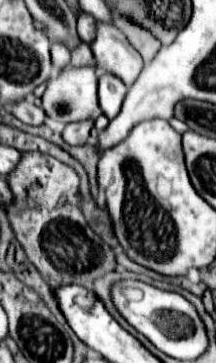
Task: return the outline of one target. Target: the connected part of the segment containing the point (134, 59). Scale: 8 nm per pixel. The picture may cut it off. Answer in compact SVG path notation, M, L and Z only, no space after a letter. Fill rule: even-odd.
M95 21L95 39L91 41L95 63L101 71L117 75L127 87L143 69L141 55L127 41L125 33L113 23Z

